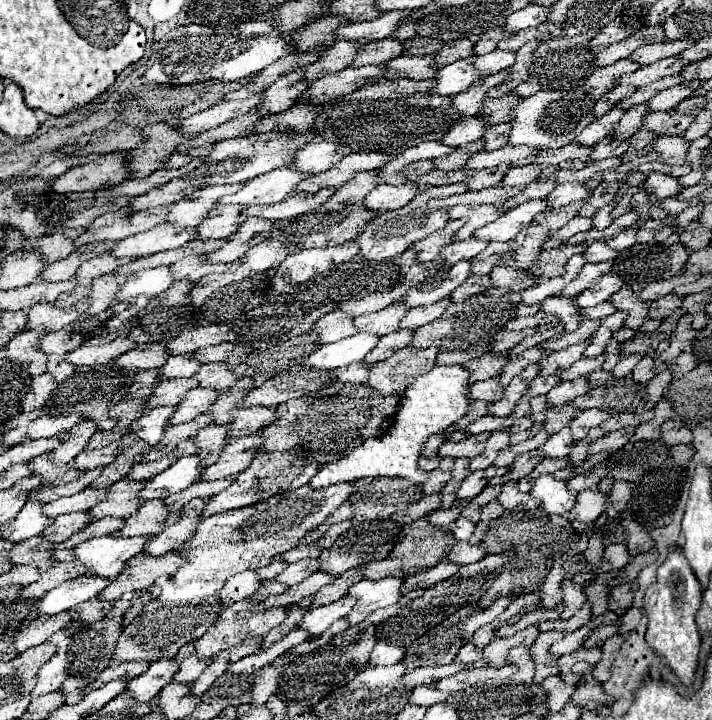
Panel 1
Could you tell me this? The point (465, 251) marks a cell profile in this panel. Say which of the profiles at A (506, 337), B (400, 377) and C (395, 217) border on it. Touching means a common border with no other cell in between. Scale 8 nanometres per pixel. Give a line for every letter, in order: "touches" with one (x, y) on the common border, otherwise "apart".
A: apart
B: apart
C: apart

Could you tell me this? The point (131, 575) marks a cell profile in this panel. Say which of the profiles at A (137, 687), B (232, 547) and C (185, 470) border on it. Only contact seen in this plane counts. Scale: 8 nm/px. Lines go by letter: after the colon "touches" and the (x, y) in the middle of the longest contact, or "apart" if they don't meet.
A: apart
B: touches (182, 563)
C: apart

